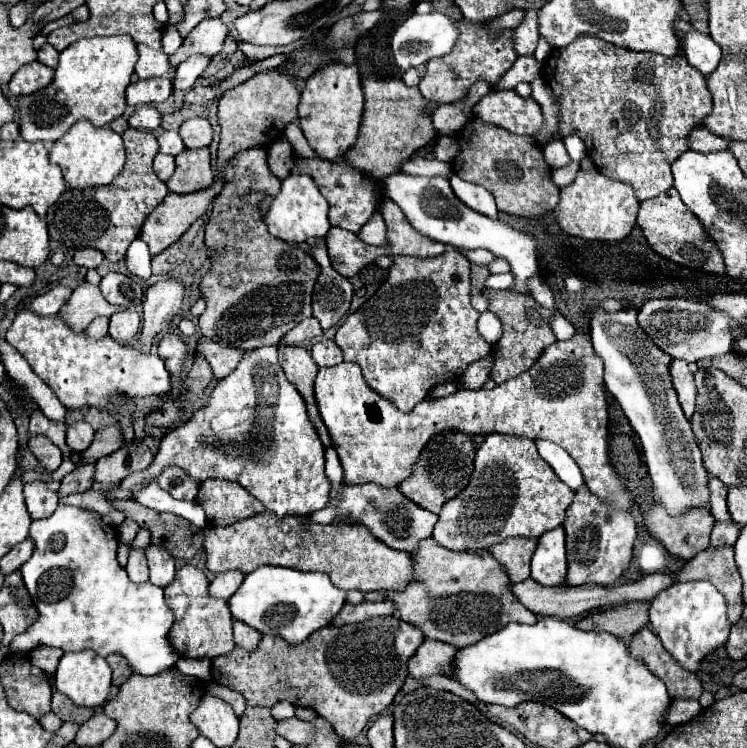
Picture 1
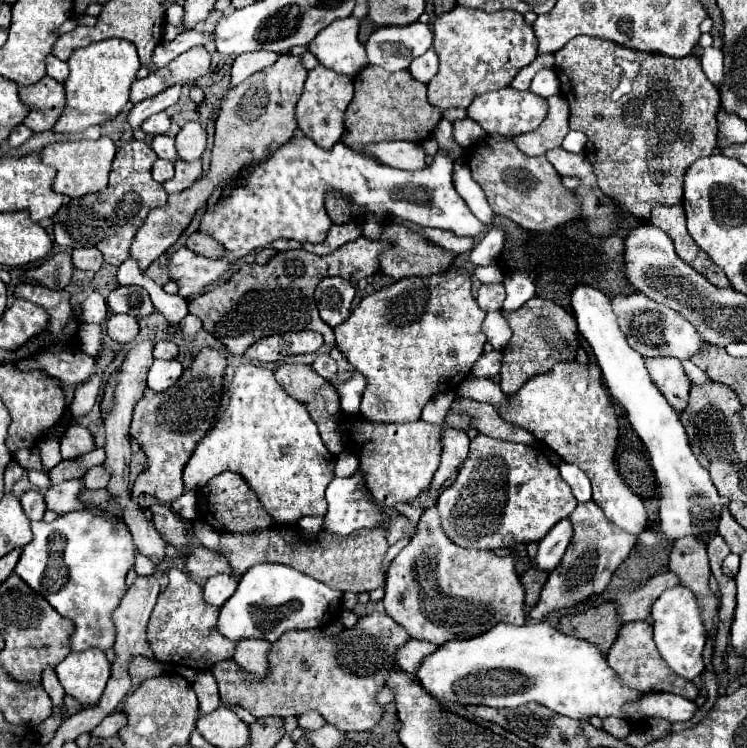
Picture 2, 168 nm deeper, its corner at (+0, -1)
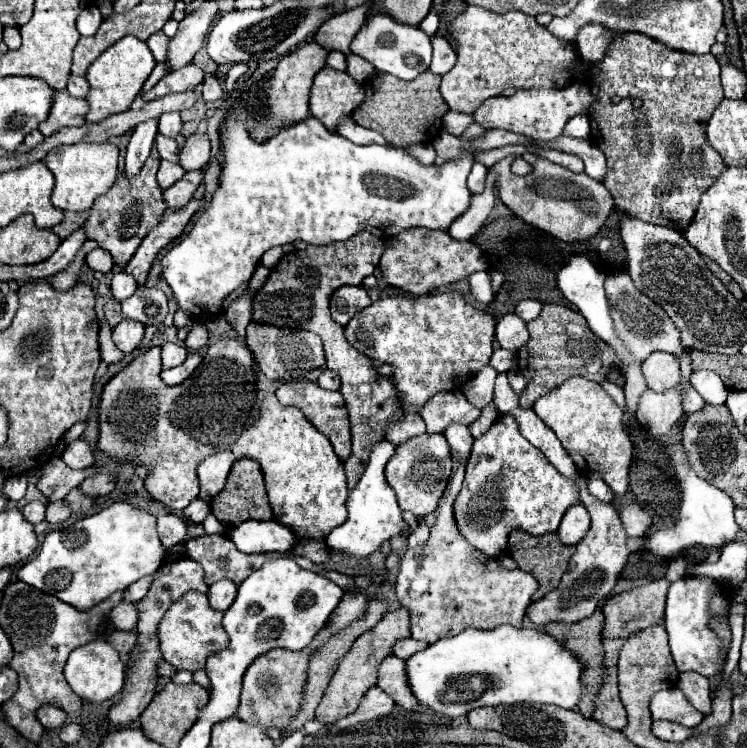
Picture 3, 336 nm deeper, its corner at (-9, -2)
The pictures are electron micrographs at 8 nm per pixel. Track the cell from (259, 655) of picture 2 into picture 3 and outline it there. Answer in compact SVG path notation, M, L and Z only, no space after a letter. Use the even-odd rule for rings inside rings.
M276 648L256 658L256 662L252 662L244 674L244 688L236 718L248 724L258 724L264 730L276 726L280 732L284 732L302 704L304 680L308 678L308 658L310 648L304 648L300 652Z

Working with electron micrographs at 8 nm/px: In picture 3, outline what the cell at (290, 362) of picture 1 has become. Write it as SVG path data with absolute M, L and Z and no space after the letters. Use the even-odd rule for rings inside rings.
M284 382L276 390L276 398L282 406L300 408L304 412L306 420L310 420L314 424L314 428L318 428L332 442L334 452L340 458L340 462L348 460L348 456L350 456L350 422L348 422L344 398L340 392L322 390L318 384L312 384L312 382L294 382L294 384Z

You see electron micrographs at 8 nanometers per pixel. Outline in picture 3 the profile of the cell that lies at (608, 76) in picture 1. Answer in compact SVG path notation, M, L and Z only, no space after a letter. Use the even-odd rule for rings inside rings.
M628 32L616 38L608 48L600 64L600 72L588 80L596 102L590 108L590 140L606 154L608 176L604 186L614 196L616 208L636 216L644 222L668 226L674 230L686 230L698 208L700 196L716 182L726 164L720 154L708 144L704 126L710 120L716 106L722 102L720 64L712 54L688 54L672 50L658 40L652 40L638 32ZM634 98L642 100L642 106L634 106Z

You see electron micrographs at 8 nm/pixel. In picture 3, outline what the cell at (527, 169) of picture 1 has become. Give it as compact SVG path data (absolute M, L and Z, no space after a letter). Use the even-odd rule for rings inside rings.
M522 154L526 162L532 164L532 174L516 176L512 174L510 166L516 160L516 156L506 156L500 160L492 170L498 174L498 190L502 202L524 222L564 240L564 242L578 242L594 236L614 210L612 194L606 190L606 186L598 180L592 180L588 174L580 172L574 174L550 160L544 160L540 156Z

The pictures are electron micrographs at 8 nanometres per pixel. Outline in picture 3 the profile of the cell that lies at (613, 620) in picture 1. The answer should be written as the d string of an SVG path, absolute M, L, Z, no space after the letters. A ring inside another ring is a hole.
M596 610L590 618L584 618L576 624L564 624L564 622L550 622L544 626L544 630L556 638L564 648L568 648L568 652L576 654L576 658L580 660L580 664L584 664L584 696L580 698L580 712L582 716L590 718L594 712L594 698L602 686L602 680L606 678L606 670L604 670L604 660L602 660L602 624L604 624L604 616L600 614L600 610Z

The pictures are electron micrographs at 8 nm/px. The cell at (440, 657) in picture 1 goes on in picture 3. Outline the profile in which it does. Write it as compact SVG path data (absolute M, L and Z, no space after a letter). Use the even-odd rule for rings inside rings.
M404 638L404 640L398 640L392 648L392 652L402 658L402 660L408 660L412 654L420 652L422 648L426 648L428 644L426 642L420 642L420 640L414 640L414 638Z

